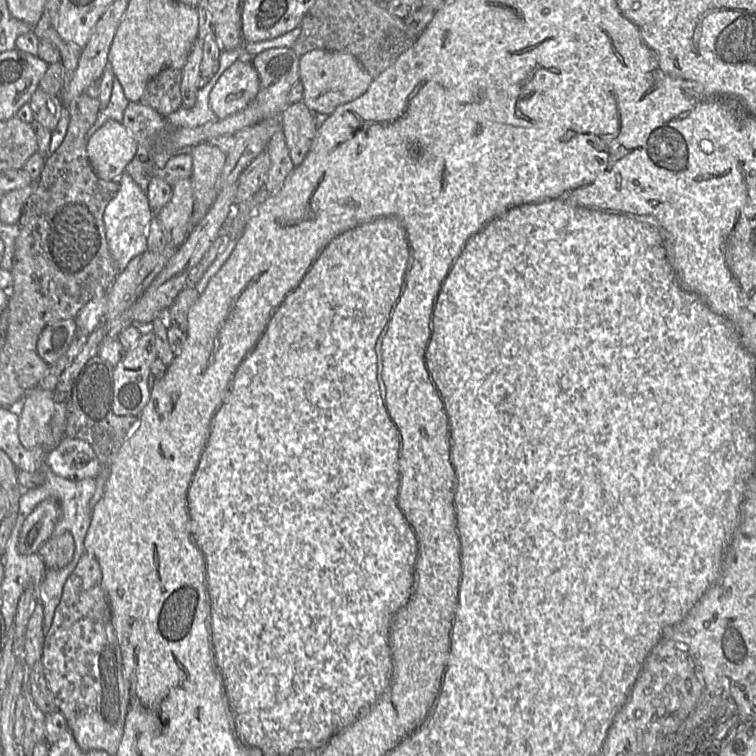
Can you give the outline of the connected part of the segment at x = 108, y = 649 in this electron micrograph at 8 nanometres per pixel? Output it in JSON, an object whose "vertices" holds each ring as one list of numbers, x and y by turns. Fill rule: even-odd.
{"vertices":[[84,552,63,586,51,627,44,637,42,663,56,705,65,716,68,728,79,747,83,750,103,750,114,755,124,732,130,702,130,684,124,674,110,605,101,581,102,573,98,561,92,554]]}

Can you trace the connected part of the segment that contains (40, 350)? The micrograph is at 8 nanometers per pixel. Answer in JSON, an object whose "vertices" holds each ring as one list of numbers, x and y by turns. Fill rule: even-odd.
{"vertices":[[74,319,51,323,43,329,38,338,37,353,48,365,53,365,68,350,76,332]]}

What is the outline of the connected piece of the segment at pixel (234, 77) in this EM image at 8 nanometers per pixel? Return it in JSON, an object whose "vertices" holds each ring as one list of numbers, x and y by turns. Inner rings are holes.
{"vertices":[[246,53,220,75,209,95,209,106,218,119,244,109,259,90,259,75]]}

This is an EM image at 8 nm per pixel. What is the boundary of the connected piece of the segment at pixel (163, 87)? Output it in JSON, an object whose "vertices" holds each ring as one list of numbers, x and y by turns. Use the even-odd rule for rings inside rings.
{"vertices":[[162,69,148,81,139,102,155,109,162,116,178,110,182,106,181,78,182,70]]}

